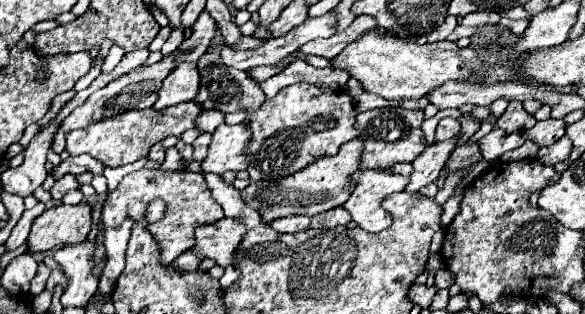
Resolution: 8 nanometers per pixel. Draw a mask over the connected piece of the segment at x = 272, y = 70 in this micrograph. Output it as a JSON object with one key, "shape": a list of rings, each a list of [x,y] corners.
{"shape":[[[294,52],[291,55],[287,56],[280,62],[278,62],[274,66],[258,66],[256,68],[252,68],[252,70],[248,71],[248,74],[258,83],[261,83],[268,78],[280,73],[282,70],[284,70],[293,60],[301,58],[301,59],[307,59],[307,56],[300,53],[300,52]]]}

